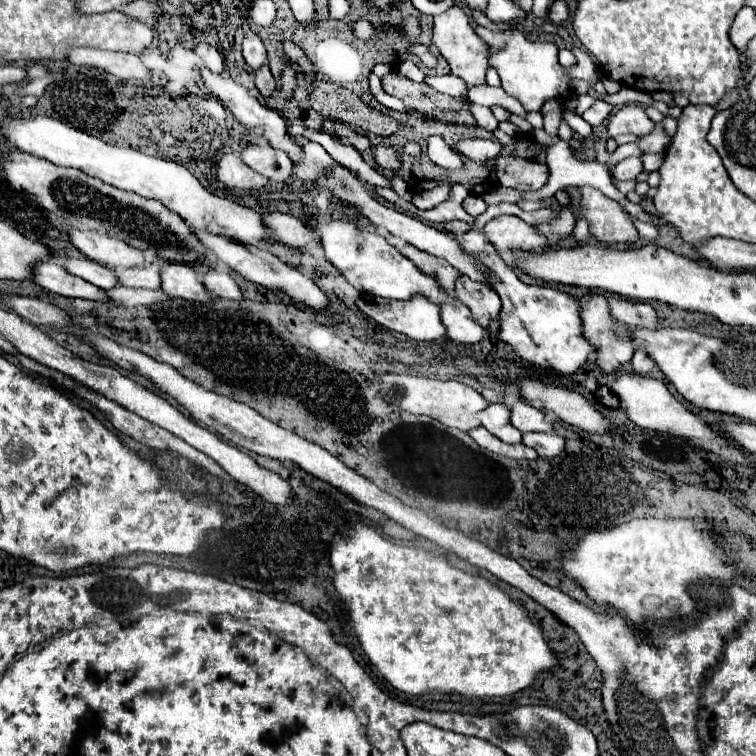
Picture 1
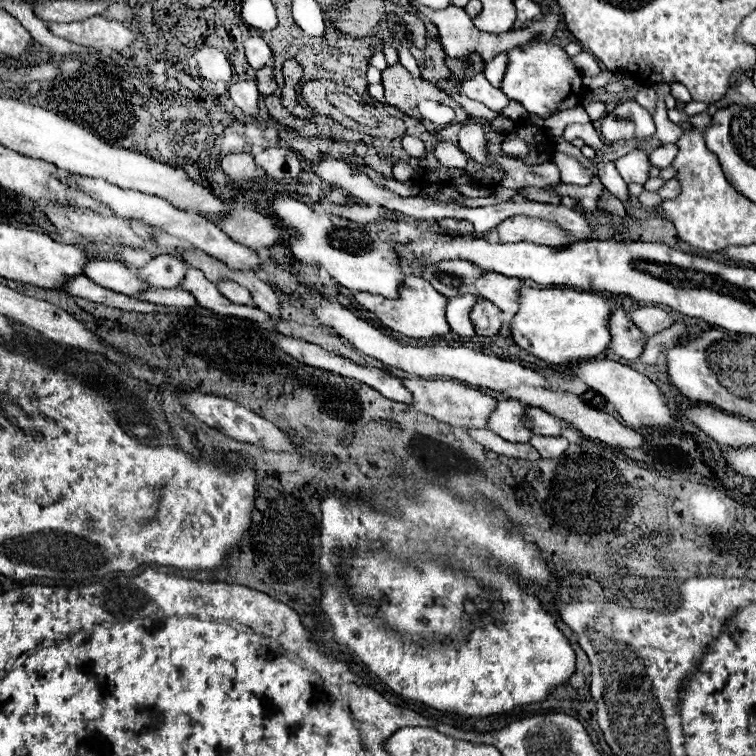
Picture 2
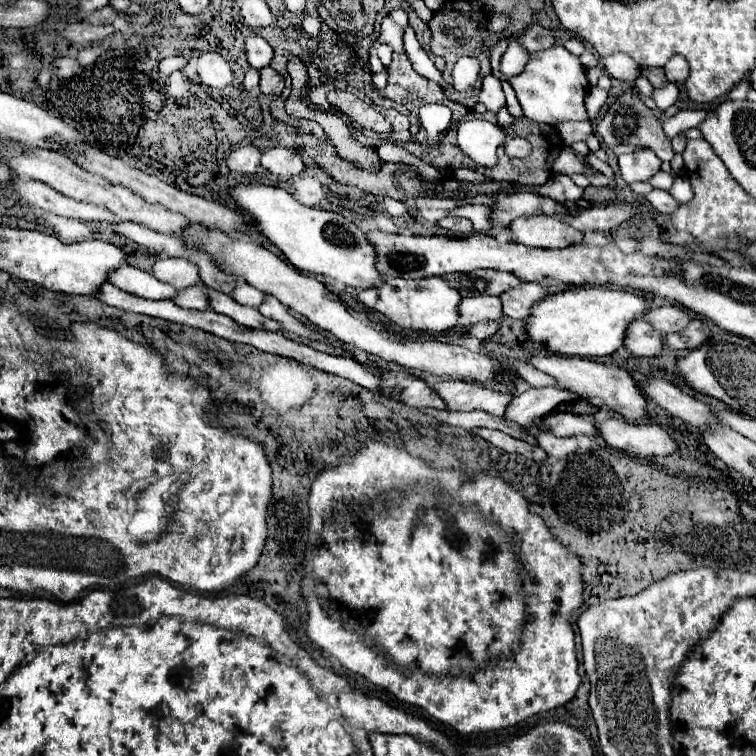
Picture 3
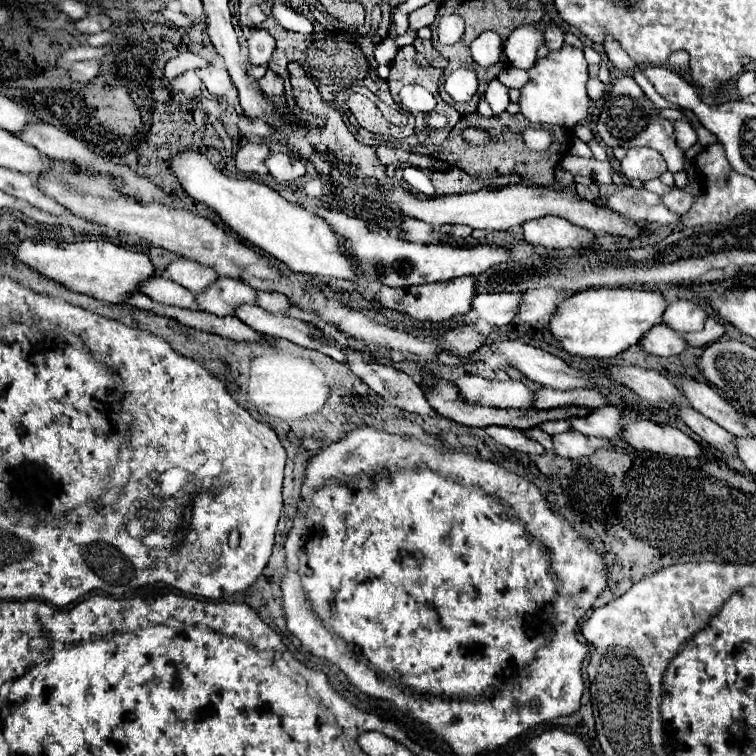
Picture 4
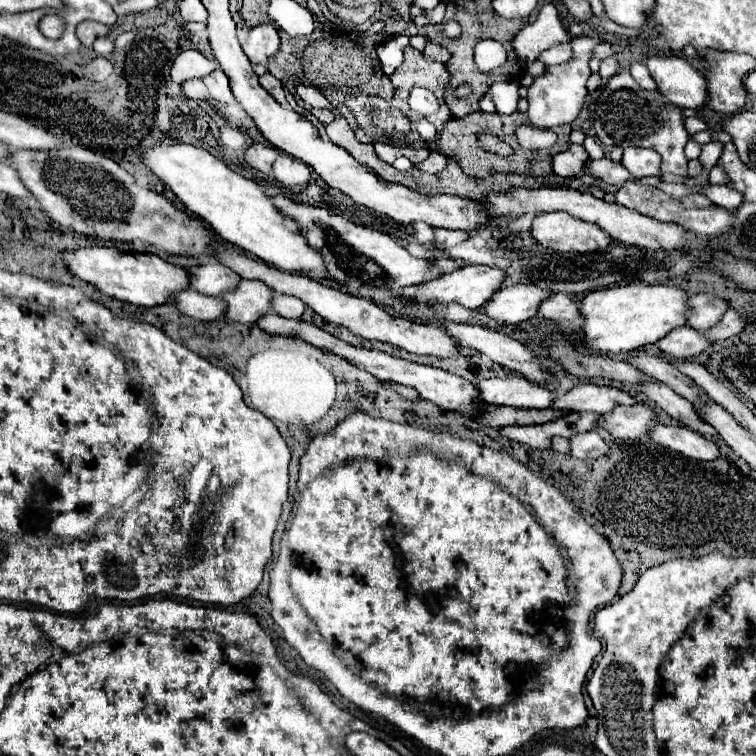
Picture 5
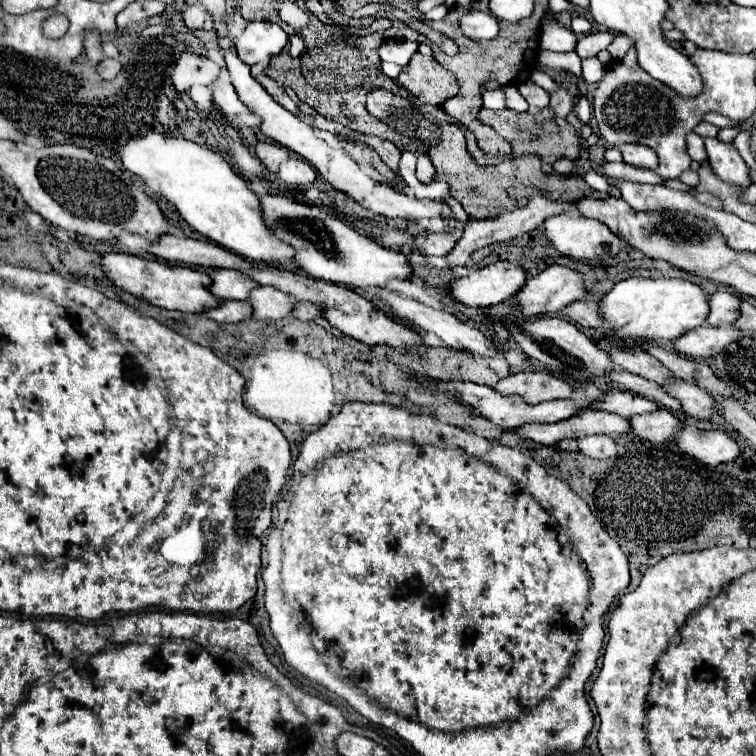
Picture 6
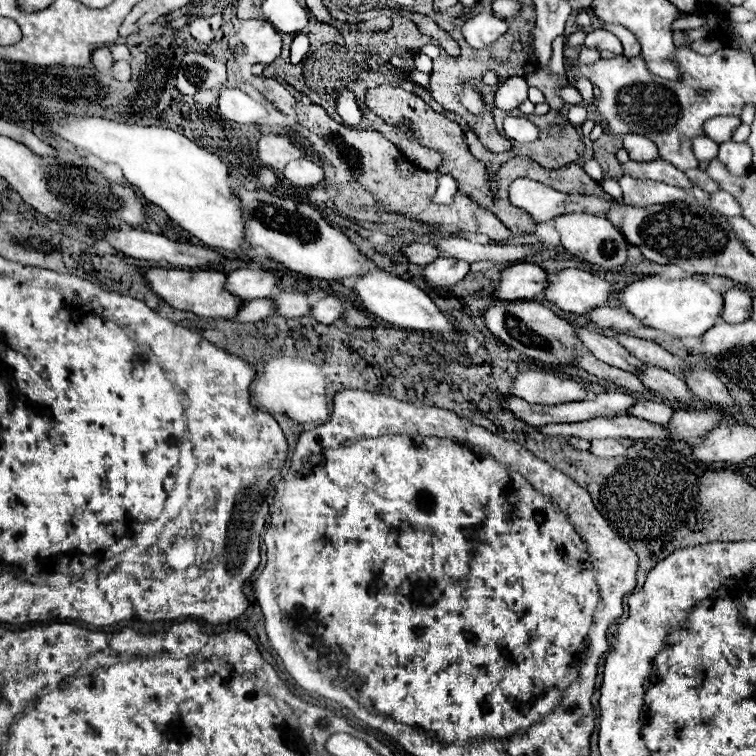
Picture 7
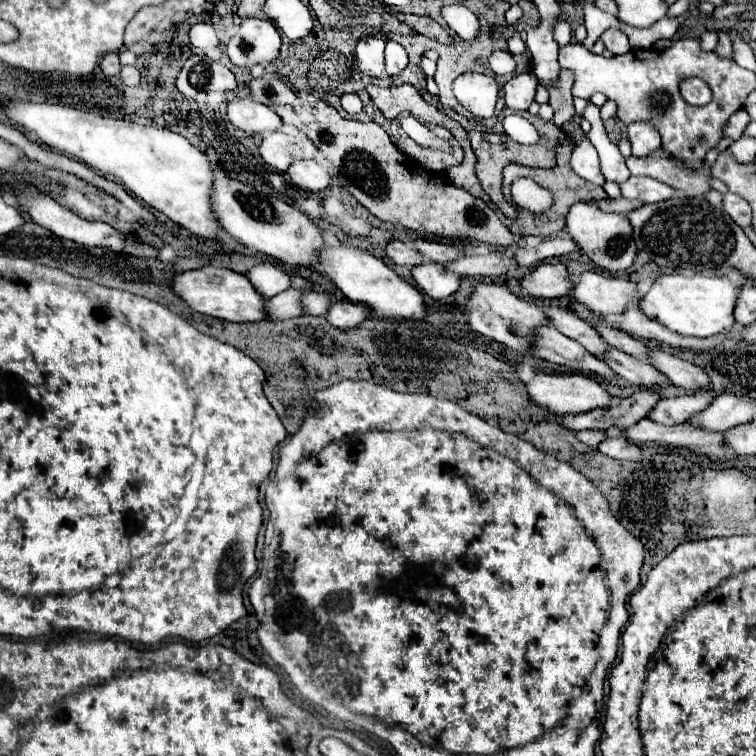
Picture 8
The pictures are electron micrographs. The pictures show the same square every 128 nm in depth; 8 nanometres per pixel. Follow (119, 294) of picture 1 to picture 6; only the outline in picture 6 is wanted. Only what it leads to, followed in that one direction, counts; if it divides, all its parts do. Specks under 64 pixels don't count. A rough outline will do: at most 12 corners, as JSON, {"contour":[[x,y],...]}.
{"contour":[[272,286],[250,294],[254,320],[292,314],[296,298]]}

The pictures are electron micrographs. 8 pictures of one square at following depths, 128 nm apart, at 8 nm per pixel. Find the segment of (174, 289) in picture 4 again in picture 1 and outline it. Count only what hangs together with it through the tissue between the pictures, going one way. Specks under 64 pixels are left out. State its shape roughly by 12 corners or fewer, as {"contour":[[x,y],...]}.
{"contour":[[66,258],[62,266],[86,282],[110,290],[116,272],[94,260]]}

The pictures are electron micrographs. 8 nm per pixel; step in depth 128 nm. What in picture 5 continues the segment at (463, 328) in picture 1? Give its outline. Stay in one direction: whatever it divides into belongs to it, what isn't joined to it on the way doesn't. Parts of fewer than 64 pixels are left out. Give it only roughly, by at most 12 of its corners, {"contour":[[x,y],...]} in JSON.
{"contour":[[536,284],[502,288],[482,308],[518,324],[534,318],[552,290]]}

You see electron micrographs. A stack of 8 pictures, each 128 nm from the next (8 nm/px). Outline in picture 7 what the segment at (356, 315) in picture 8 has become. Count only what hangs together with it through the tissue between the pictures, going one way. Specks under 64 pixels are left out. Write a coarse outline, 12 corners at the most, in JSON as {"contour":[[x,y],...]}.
{"contour":[[334,296],[312,306],[310,316],[320,324],[342,320],[342,302]]}

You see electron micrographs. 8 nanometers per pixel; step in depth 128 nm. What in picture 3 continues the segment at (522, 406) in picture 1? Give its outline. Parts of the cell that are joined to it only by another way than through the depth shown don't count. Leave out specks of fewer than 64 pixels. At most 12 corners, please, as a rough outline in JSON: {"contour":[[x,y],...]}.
{"contour":[[564,412],[544,418],[556,436],[600,436],[592,420]]}

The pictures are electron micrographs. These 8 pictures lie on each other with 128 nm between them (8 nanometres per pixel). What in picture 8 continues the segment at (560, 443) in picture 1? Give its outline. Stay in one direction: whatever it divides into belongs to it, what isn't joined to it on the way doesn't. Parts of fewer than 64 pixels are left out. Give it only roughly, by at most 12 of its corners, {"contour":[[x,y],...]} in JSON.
{"contour":[[626,438],[600,442],[598,452],[618,460],[642,460],[642,450]]}

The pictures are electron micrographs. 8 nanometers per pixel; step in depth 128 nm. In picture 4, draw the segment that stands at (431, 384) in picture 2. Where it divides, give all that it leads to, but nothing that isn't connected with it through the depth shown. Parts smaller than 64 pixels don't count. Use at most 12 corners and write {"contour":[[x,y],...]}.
{"contour":[[462,376],[470,404],[526,408],[534,392],[518,380]]}

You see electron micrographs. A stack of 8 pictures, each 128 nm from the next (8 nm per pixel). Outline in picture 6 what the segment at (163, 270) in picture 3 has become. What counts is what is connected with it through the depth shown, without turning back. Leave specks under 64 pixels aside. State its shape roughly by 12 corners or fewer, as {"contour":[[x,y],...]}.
{"contour":[[228,268],[210,276],[210,292],[222,300],[248,300],[260,286]]}

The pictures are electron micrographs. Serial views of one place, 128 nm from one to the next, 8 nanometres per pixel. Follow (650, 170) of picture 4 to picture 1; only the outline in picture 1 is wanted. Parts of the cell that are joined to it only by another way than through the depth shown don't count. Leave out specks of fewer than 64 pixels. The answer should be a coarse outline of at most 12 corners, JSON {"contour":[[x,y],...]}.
{"contour":[[630,156],[614,168],[616,180],[636,180],[640,156]]}

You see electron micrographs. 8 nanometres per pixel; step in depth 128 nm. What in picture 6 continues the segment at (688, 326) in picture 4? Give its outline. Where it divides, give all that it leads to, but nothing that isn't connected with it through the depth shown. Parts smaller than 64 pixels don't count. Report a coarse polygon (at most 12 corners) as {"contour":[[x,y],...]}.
{"contour":[[730,292],[710,294],[708,324],[734,324],[742,300]]}

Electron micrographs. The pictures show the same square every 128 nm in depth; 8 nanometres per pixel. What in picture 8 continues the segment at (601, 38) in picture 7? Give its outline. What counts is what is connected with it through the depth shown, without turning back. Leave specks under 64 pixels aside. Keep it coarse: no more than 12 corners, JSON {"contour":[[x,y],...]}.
{"contour":[[618,28],[606,30],[606,50],[622,54],[632,50],[626,34]]}

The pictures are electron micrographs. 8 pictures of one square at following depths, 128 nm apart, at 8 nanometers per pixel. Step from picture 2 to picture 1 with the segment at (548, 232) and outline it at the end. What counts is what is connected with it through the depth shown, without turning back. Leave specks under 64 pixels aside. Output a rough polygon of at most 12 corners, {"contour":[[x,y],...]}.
{"contour":[[500,216],[484,232],[496,250],[538,250],[550,240],[518,216]]}

